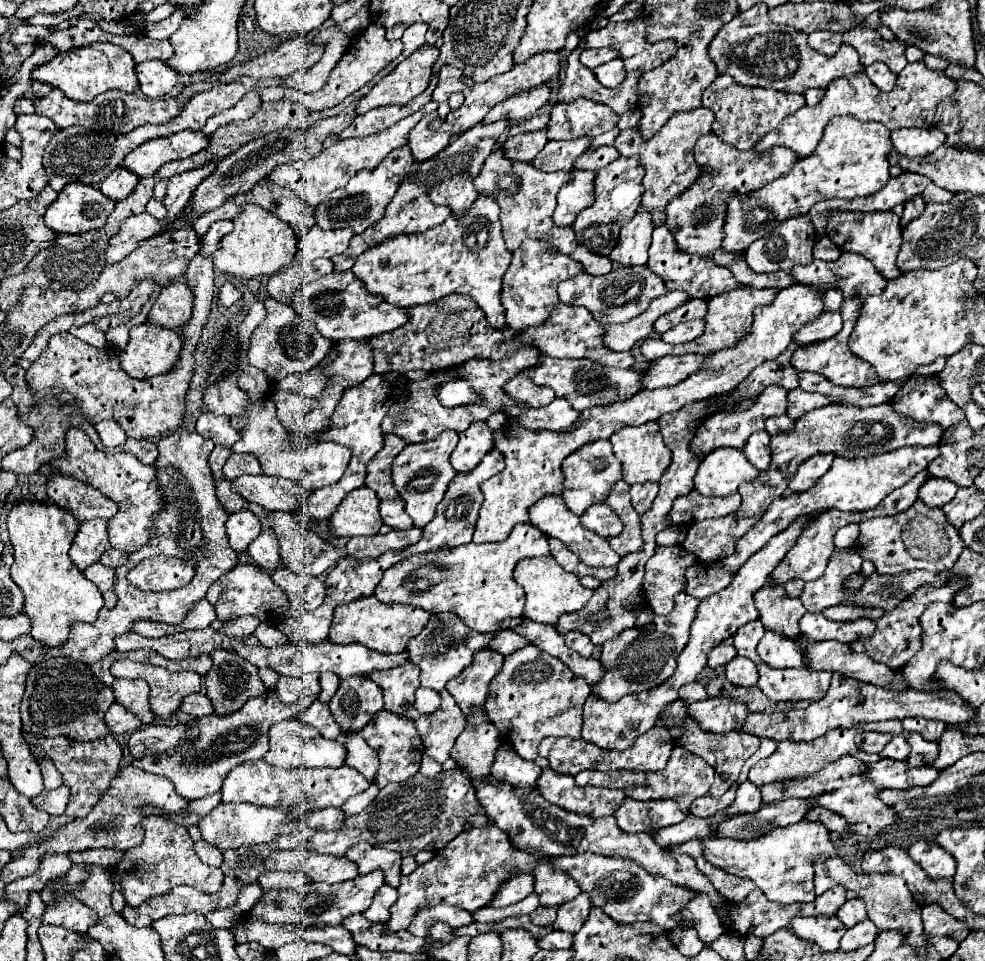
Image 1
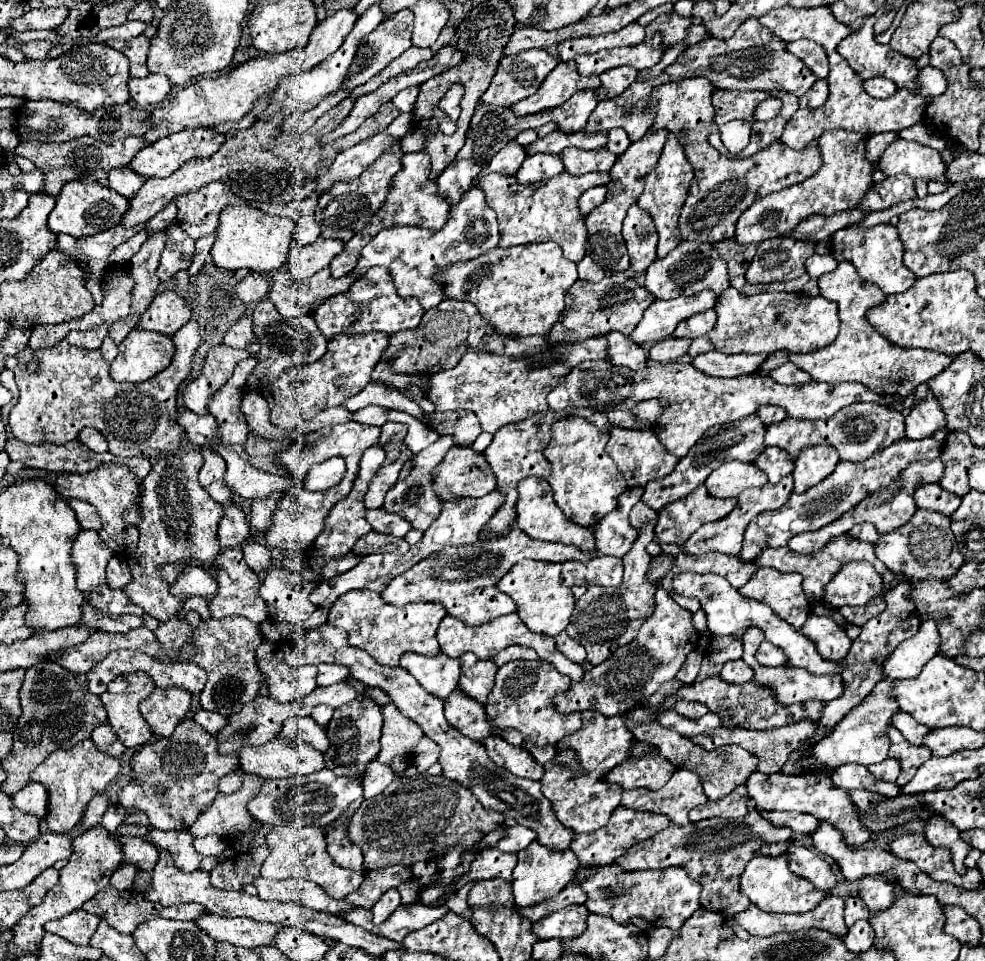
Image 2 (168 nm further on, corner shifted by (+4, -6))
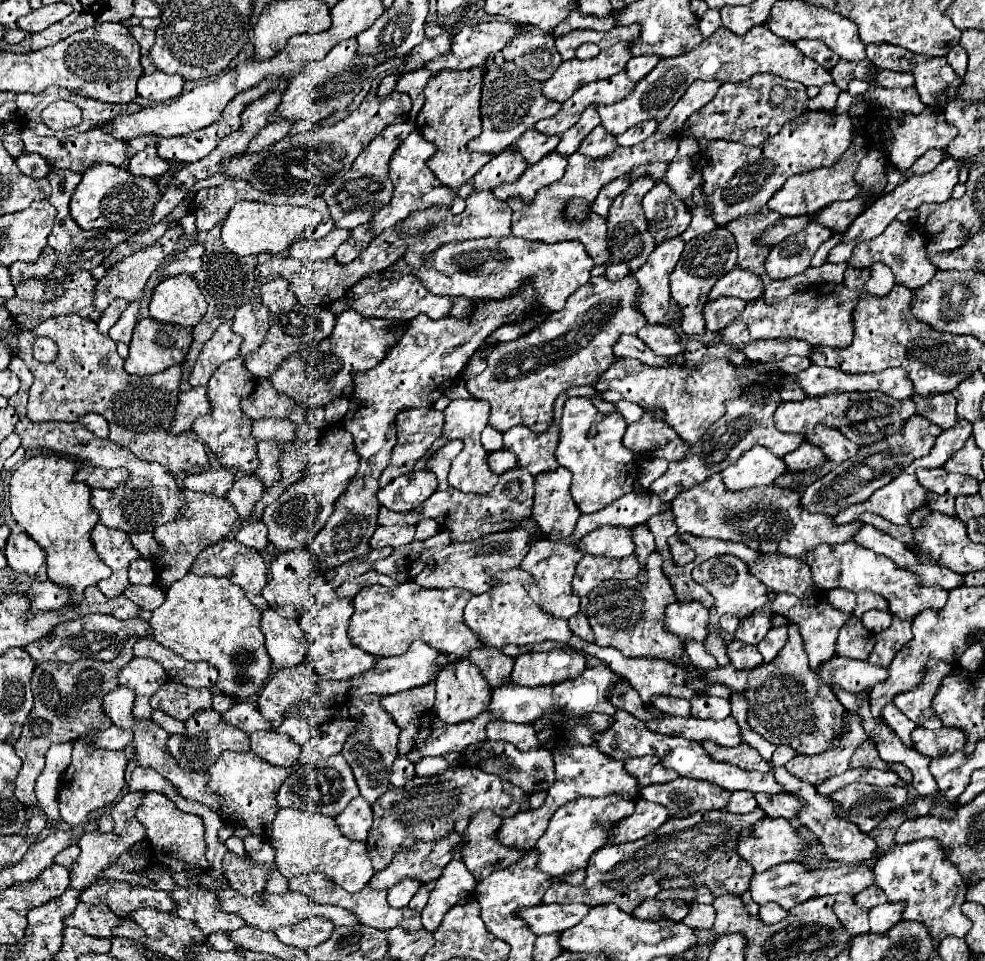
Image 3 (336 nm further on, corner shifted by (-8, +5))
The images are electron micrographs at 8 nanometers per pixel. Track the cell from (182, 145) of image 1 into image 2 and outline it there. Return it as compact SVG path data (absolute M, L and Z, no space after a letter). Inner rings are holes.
M198 128L198 130L184 130L184 132L176 132L176 134L170 134L166 138L160 138L158 142L146 146L144 150L140 150L132 162L130 162L130 168L144 176L144 178L150 178L150 176L156 176L156 178L166 178L170 174L174 174L182 164L194 160L194 158L208 158L212 156L214 152L218 152L218 148L222 146L224 142L224 134L216 134L214 130L210 128Z

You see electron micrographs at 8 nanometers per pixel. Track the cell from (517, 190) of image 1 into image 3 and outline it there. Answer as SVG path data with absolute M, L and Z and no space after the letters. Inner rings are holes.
M656 131L652 137L648 137L646 141L634 145L634 147L618 147L612 154L599 158L586 157L586 155L572 155L568 159L568 167L566 173L560 181L544 187L536 199L530 205L524 205L520 199L508 199L506 203L510 205L510 209L514 211L514 219L512 219L512 235L516 237L524 237L530 241L540 241L540 243L558 243L558 241L580 241L588 255L594 259L596 265L604 265L610 259L610 251L608 251L608 239L606 239L606 219L590 213L588 221L584 223L568 223L568 219L564 219L564 205L568 203L568 199L572 197L584 197L590 203L598 197L600 189L618 179L624 177L632 167L636 165L644 165L644 163L652 163L652 161L670 161L678 151L678 141L674 135L670 133L662 133Z

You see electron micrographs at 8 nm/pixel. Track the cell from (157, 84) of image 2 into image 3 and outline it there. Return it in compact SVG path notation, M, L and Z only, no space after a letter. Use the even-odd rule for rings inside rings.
M156 71L152 75L142 75L138 79L138 95L152 103L162 103L168 99L174 99L182 93L184 79L180 75L168 75L162 71Z

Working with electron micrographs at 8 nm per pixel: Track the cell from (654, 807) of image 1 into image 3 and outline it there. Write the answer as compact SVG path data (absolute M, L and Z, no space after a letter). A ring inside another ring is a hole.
M638 799L634 813L628 819L622 819L620 823L616 823L616 827L612 829L610 843L619 845L628 843L628 841L636 841L656 831L660 825L666 823L666 819L668 819L668 811L664 811L664 807L652 801Z

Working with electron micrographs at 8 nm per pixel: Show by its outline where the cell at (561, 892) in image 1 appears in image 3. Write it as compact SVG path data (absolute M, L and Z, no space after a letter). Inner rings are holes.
M616 793L604 797L580 797L566 803L560 807L560 811L556 811L546 833L536 843L536 851L540 851L538 867L550 873L554 879L560 879L560 875L564 875L568 869L586 867L590 855L608 843L608 831L612 825L630 817L632 811L634 801L618 797Z

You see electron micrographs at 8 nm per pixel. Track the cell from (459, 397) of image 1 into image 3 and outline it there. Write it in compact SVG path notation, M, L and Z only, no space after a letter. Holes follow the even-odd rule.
M628 275L628 279L620 279L620 283L608 283L608 279L604 277L590 277L590 281L584 287L580 287L568 297L564 309L548 315L548 319L542 325L538 325L534 331L530 331L528 335L516 341L500 343L500 347L496 347L496 351L492 351L492 355L488 357L486 369L480 375L468 379L466 383L468 391L476 399L484 399L490 403L492 407L490 427L494 427L500 433L516 425L526 425L534 433L548 431L554 419L552 405L556 403L556 399L572 387L580 387L580 385L594 387L600 375L614 363L612 347L618 343L620 335L636 333L646 323L644 315L640 315L632 307L634 301L636 301L636 281L632 279L632 275Z

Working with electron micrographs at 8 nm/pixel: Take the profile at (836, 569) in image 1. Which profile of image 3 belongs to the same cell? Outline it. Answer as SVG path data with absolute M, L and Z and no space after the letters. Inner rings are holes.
M716 473L704 483L682 491L672 501L672 513L676 517L678 533L690 533L696 537L712 537L722 541L744 543L760 553L784 553L802 559L812 547L820 543L846 543L860 529L862 523L836 525L832 515L810 513L800 505L800 493L788 487L752 487L744 491L730 491L722 475Z

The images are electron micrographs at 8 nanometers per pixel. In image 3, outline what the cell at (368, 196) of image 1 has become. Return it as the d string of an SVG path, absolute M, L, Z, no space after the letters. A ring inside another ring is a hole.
M404 121L392 127L386 127L362 153L360 157L356 157L356 163L352 165L352 169L348 171L348 175L344 175L342 179L334 181L322 195L322 199L328 203L330 215L336 223L336 227L348 229L352 231L354 227L370 221L374 217L376 211L380 211L384 205L390 203L392 199L392 181L388 177L388 163L392 153L398 149L398 145L406 139L408 133L412 133L416 129L414 121Z

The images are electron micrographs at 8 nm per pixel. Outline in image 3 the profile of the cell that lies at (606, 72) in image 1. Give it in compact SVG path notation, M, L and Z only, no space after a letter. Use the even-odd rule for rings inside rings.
M658 55L632 57L632 59L628 61L628 65L626 65L626 73L628 73L628 77L636 83L636 81L640 81L642 77L646 77L646 75L658 65L658 61L660 61Z

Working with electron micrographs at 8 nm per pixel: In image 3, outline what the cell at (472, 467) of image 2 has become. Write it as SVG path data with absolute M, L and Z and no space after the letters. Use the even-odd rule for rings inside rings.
M450 441L446 447L438 449L434 455L428 457L428 465L432 467L432 471L436 471L436 475L442 475L442 479L438 479L438 487L436 487L434 495L428 501L424 501L412 513L394 513L394 511L388 511L388 509L380 507L378 525L404 525L404 523L408 523L410 517L414 517L414 521L430 517L430 519L438 521L440 527L444 527L444 529L450 531L450 541L452 543L462 543L462 541L478 541L480 537L496 531L496 527L500 527L500 531L512 529L512 527L516 527L514 519L530 517L530 513L532 513L532 501L534 501L534 477L528 475L528 471L524 471L524 469L512 469L512 471L504 473L500 477L500 483L492 491L492 495L472 495L472 493L466 495L466 493L456 491L448 483L450 465L452 465L454 457L462 451L462 447L464 445L458 443L458 441ZM512 481L520 483L520 495L514 497L514 499L506 497L506 493L504 493L506 485L512 483Z

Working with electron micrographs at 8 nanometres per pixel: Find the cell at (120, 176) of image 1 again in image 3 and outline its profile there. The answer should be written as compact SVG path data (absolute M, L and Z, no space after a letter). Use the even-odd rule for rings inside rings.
M148 145L144 151L136 153L128 165L128 171L132 175L144 175L144 177L152 177L152 179L166 175L168 169L170 169L170 163L158 157L154 145Z

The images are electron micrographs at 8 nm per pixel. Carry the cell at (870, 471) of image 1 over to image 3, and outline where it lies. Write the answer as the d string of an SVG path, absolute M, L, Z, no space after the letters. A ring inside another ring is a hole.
M912 415L900 431L896 431L890 437L884 437L872 445L860 447L858 453L824 475L822 479L814 481L810 487L806 487L804 497L802 497L802 507L812 509L812 513L828 513L836 515L840 509L852 505L852 503L862 503L866 501L876 489L888 485L892 479L900 475L914 459L920 459L930 453L936 437L942 433L942 429L934 423L930 423L926 417Z

